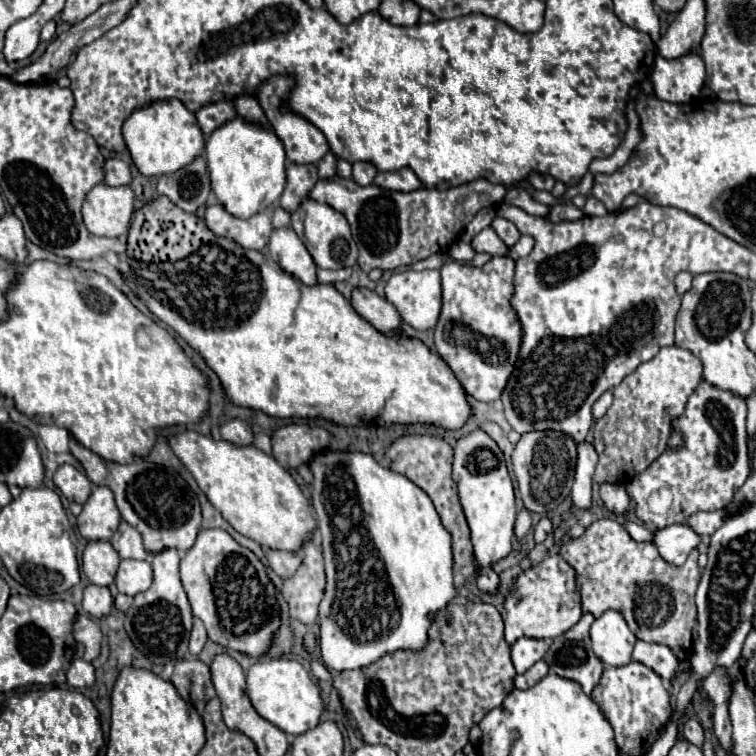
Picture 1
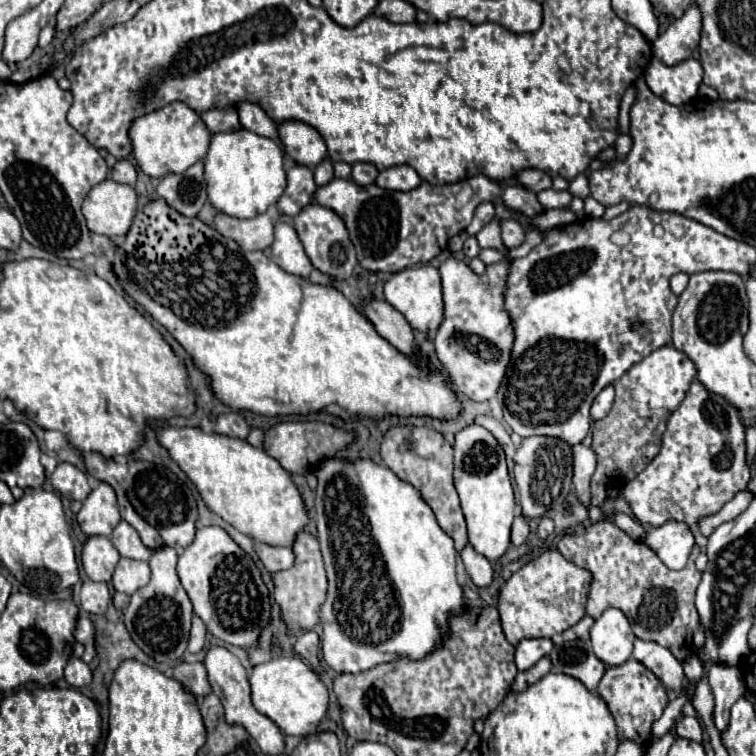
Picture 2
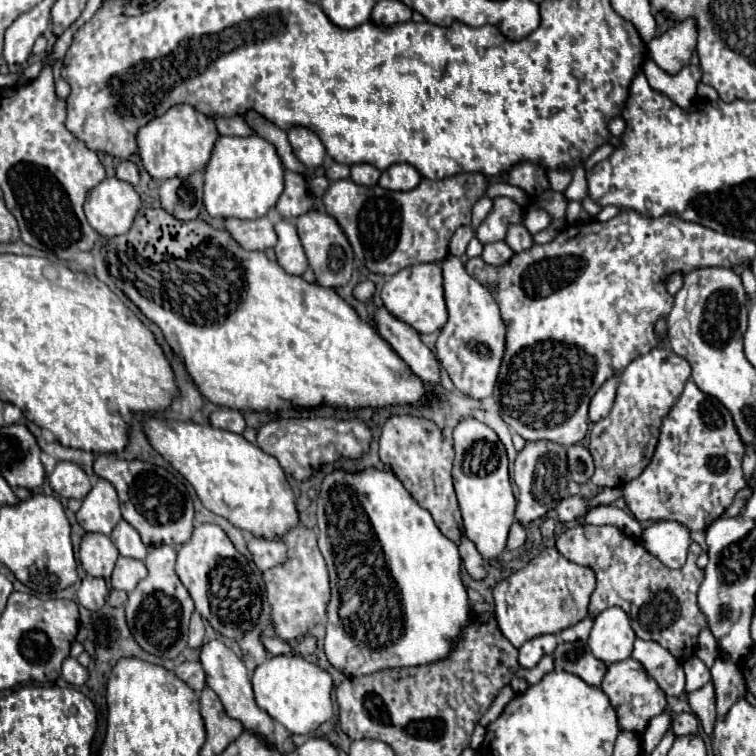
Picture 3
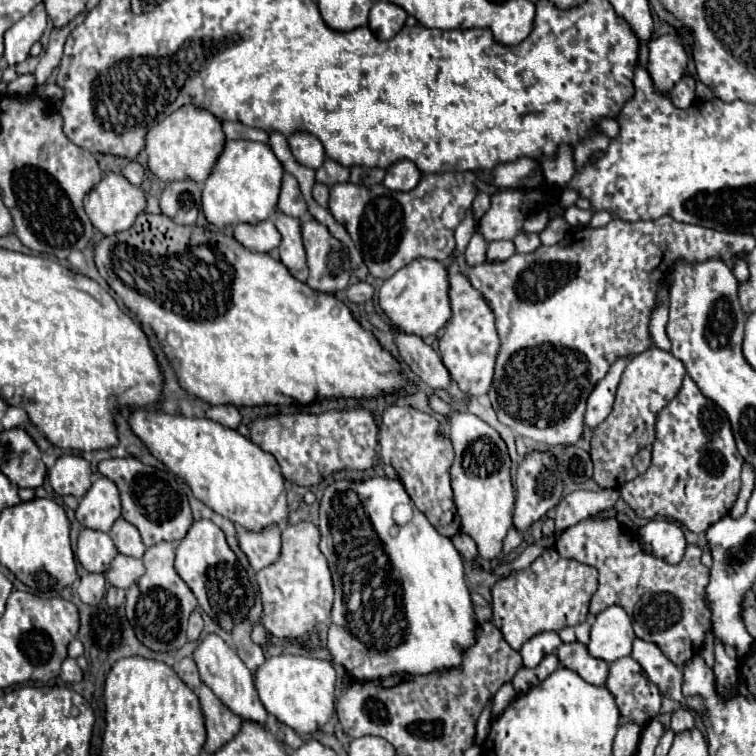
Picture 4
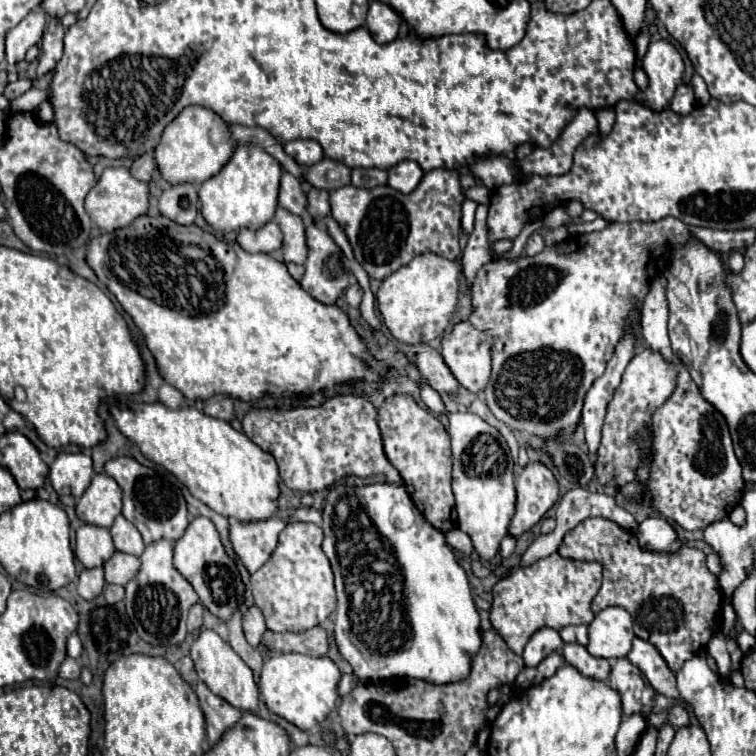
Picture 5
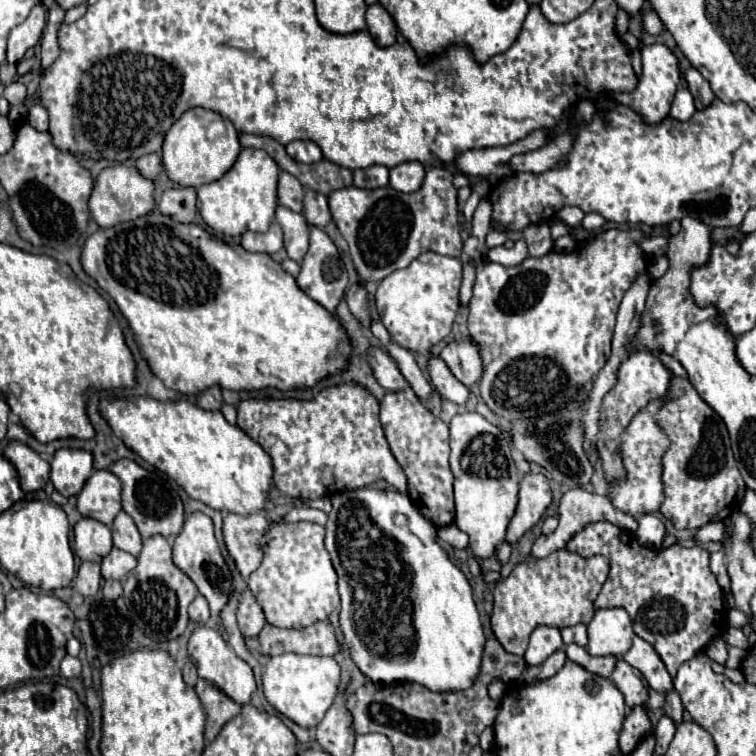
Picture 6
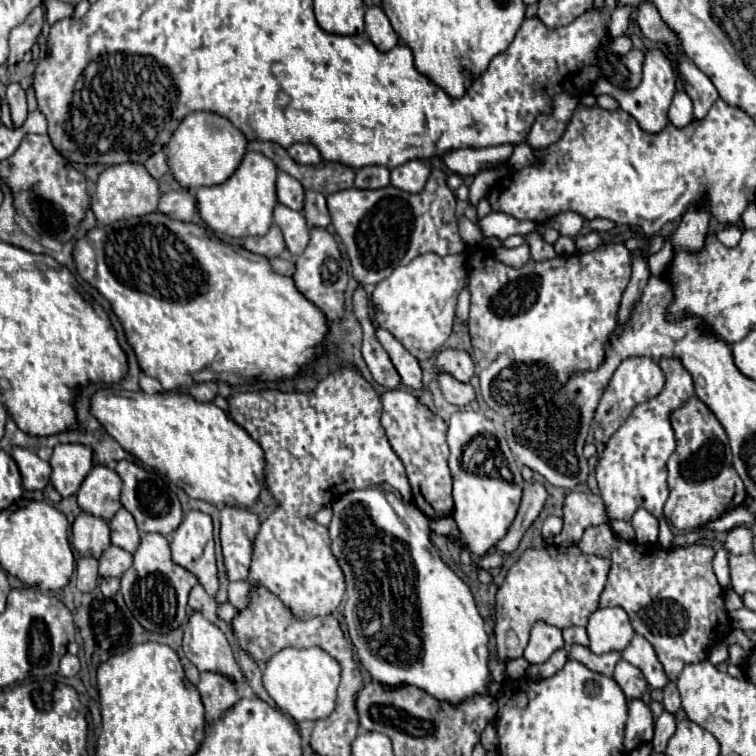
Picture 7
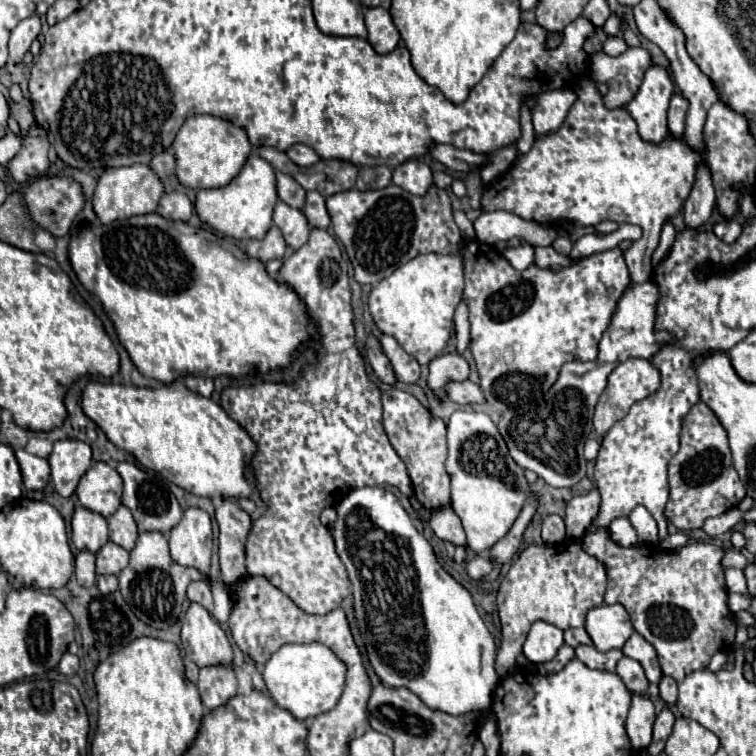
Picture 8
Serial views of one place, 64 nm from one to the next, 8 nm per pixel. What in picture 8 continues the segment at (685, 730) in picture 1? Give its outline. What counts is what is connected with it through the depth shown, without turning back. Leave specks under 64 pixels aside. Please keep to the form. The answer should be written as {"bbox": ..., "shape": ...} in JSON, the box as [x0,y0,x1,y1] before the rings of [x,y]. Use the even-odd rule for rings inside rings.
{"bbox":[658,676,678,704],"shape":[[[662,676],[658,688],[660,688],[660,696],[662,696],[662,700],[664,700],[666,704],[674,704],[674,702],[676,702],[676,696],[678,696],[678,684],[676,684],[674,678]]]}

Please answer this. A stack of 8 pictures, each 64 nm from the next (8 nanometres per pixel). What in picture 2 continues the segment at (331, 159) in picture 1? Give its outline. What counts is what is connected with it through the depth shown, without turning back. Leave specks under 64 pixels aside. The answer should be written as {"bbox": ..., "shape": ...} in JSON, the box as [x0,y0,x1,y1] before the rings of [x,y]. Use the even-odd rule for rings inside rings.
{"bbox":[314,158,334,186],"shape":[[[326,158],[322,164],[316,166],[316,170],[314,170],[314,182],[316,182],[316,186],[322,186],[322,184],[328,184],[332,178],[334,178],[332,162]]]}

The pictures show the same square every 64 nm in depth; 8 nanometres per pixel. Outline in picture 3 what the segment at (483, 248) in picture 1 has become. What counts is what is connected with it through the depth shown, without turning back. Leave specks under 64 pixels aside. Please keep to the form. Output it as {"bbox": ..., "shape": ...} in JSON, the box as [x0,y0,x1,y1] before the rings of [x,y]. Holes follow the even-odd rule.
{"bbox":[476,196,520,244],"shape":[[[506,196],[494,198],[494,206],[484,222],[478,226],[476,236],[482,244],[504,240],[510,224],[520,224],[520,206],[516,206],[512,198]]]}

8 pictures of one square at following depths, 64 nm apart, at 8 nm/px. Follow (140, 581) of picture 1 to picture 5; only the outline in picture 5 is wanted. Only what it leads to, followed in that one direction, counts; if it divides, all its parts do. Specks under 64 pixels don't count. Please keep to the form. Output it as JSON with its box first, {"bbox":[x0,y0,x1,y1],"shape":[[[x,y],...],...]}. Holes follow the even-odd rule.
{"bbox":[104,552,140,586],"shape":[[[114,552],[114,556],[104,564],[104,578],[108,584],[124,586],[130,578],[136,576],[138,568],[140,568],[140,560],[136,556]]]}

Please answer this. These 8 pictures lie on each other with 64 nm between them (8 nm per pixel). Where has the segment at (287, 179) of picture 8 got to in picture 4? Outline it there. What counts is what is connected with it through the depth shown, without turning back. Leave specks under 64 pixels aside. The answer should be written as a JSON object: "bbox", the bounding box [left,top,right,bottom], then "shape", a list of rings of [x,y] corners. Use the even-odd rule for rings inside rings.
{"bbox":[278,172,308,218],"shape":[[[284,172],[282,178],[282,190],[280,190],[280,200],[278,200],[278,208],[294,218],[300,218],[308,212],[308,204],[300,192],[300,186],[296,182],[296,178],[290,172]]]}

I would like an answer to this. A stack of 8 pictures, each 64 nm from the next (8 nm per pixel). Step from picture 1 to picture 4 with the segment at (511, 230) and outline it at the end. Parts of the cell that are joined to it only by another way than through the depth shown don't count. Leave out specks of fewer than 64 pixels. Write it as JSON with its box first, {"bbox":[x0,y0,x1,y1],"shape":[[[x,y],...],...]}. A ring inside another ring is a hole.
{"bbox":[514,232,542,252],"shape":[[[520,232],[520,234],[514,238],[514,244],[516,244],[516,250],[518,250],[518,252],[534,252],[542,242],[540,242],[538,234]]]}

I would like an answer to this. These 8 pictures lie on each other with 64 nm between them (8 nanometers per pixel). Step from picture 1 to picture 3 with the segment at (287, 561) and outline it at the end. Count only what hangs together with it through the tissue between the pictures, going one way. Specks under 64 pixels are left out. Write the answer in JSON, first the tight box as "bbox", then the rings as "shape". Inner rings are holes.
{"bbox":[246,536,286,570],"shape":[[[248,536],[246,546],[252,554],[254,564],[260,570],[274,568],[286,560],[286,544],[282,544],[282,540],[266,540],[258,536]]]}

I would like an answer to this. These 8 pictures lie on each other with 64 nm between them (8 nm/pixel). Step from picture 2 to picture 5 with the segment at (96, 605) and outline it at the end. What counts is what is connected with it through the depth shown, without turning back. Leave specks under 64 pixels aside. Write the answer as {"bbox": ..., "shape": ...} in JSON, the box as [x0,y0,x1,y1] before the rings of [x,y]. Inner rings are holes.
{"bbox":[78,568,106,600],"shape":[[[86,568],[86,570],[82,570],[82,574],[78,578],[78,594],[84,600],[94,600],[96,596],[100,596],[104,586],[106,586],[106,580],[104,580],[102,568]]]}

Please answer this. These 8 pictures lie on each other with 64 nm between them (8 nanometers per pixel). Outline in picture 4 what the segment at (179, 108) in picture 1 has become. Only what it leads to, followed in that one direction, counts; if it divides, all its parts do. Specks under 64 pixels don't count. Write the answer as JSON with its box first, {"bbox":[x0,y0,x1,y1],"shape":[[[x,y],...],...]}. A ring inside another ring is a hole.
{"bbox":[144,104,226,184],"shape":[[[192,104],[182,106],[148,130],[144,148],[148,154],[148,170],[164,182],[194,180],[202,184],[206,176],[214,170],[214,164],[224,150],[224,142],[226,136],[222,132],[222,122],[212,112],[206,112],[204,108],[194,108]]]}

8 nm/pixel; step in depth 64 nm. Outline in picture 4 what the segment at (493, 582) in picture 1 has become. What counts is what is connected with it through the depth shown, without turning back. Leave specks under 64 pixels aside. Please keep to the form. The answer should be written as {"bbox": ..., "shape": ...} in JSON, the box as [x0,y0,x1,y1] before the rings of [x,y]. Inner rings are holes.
{"bbox":[450,534,476,560],"shape":[[[456,534],[456,536],[452,536],[450,538],[452,540],[452,544],[456,546],[456,550],[466,558],[466,560],[474,560],[476,558],[476,544],[474,544],[474,540],[470,538],[470,536],[466,536],[466,534]]]}

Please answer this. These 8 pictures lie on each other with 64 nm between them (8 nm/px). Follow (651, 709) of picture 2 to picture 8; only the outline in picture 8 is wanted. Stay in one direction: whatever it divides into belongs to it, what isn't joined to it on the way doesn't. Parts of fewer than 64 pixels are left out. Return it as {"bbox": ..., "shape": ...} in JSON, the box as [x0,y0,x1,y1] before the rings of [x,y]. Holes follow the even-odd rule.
{"bbox":[616,656,648,694],"shape":[[[622,656],[622,660],[616,666],[616,674],[624,680],[624,684],[630,692],[644,694],[648,690],[648,678],[644,674],[644,668],[636,660]]]}

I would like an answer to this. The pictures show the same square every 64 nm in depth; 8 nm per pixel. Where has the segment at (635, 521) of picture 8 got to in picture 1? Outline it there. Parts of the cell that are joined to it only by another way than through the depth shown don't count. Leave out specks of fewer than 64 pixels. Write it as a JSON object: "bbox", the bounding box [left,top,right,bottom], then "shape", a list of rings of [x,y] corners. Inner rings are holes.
{"bbox":[652,524,700,566],"shape":[[[672,524],[654,532],[652,544],[658,548],[660,556],[674,566],[682,566],[690,550],[700,542],[700,536],[688,524]]]}

